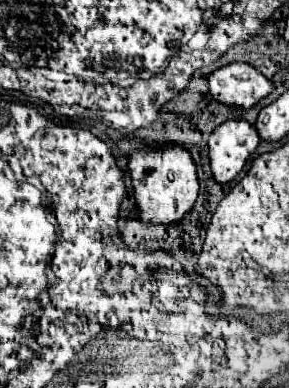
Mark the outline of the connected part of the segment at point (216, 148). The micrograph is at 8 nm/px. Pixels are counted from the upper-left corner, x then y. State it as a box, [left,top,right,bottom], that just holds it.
[208,118,258,184]

